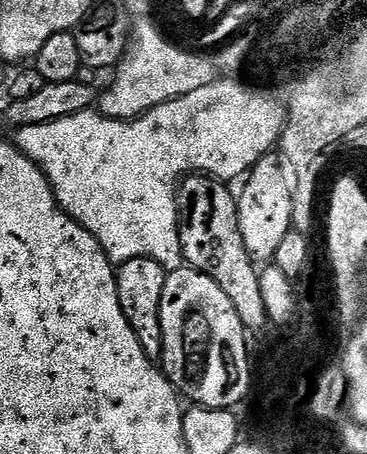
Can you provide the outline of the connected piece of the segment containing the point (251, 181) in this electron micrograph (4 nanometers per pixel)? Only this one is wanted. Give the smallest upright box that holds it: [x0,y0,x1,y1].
[236,155,296,263]

